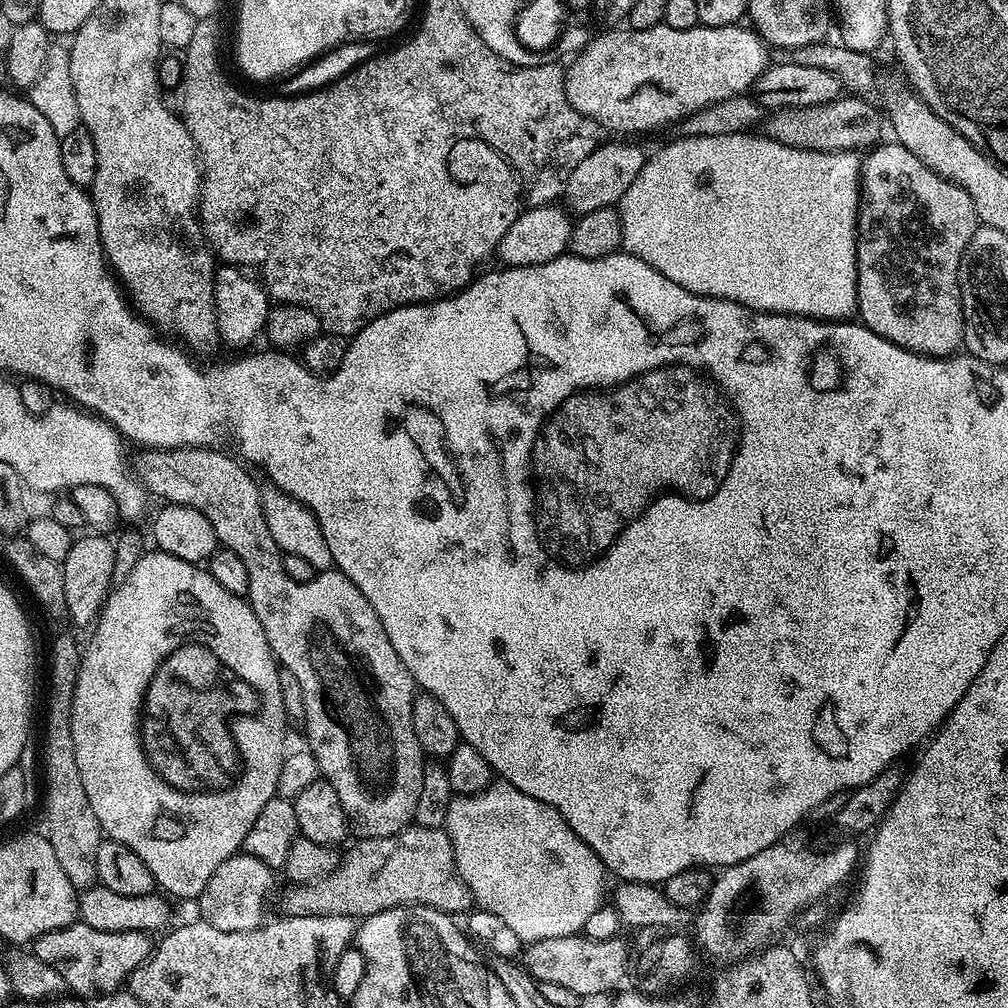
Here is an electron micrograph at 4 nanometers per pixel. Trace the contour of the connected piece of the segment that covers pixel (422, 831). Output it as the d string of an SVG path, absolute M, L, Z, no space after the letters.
M440 826L416 827L406 827L393 836L357 839L356 848L341 855L340 865L329 876L310 884L288 886L280 900L283 915L363 918L407 904L430 906L449 914L463 913L469 907L470 897L467 886L456 873L447 832Z

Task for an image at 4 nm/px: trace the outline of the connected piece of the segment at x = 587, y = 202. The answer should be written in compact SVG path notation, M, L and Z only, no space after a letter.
M597 143L592 152L586 154L586 159L578 162L574 174L570 174L566 182L562 200L567 211L573 217L578 217L582 214L590 214L590 210L619 205L626 190L630 190L630 182L634 182L634 178L638 176L638 170L642 170L645 159L646 152L636 144Z

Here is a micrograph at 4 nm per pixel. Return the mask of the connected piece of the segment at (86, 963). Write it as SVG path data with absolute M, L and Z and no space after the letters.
M82 923L71 924L69 928L54 930L50 934L42 934L31 945L30 951L46 966L54 966L58 974L62 974L65 989L80 998L96 996L99 992L111 994L123 989L131 981L134 970L138 970L148 961L154 951L154 940L147 932L99 932L94 926Z

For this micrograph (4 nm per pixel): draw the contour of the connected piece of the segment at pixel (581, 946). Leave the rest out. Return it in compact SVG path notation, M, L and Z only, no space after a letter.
M579 933L567 935L566 938L540 939L527 947L524 966L538 983L544 981L569 987L582 998L598 996L614 989L626 976L630 954L623 940L620 936L614 939L590 939Z

